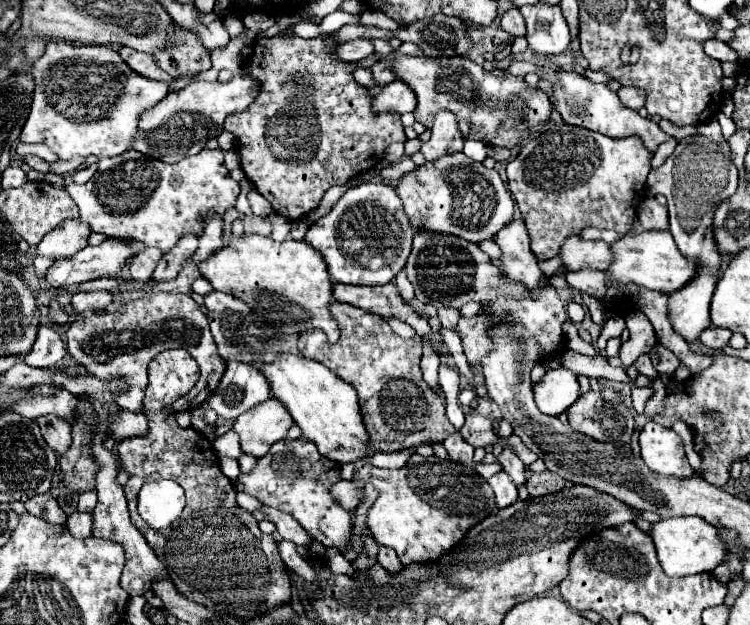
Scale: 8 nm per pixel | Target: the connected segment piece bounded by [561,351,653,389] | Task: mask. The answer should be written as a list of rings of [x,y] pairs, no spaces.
[[[565,351],[561,357],[561,363],[567,369],[571,369],[575,375],[585,375],[585,377],[595,377],[595,379],[603,377],[609,381],[623,381],[629,387],[651,387],[653,389],[653,383],[649,377],[637,375],[635,379],[631,379],[623,367],[609,365],[601,353],[597,353],[595,357],[587,357],[575,351]]]

